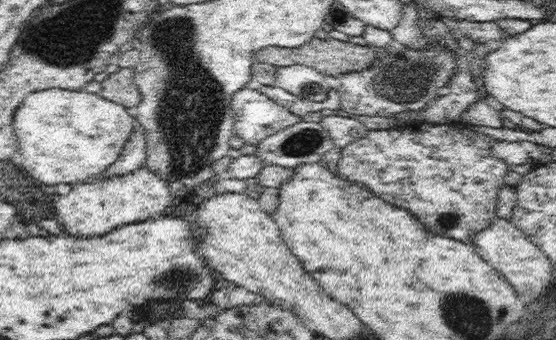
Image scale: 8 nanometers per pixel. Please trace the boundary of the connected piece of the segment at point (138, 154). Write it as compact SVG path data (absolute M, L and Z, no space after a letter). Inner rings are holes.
M140 123L135 124L134 132L130 136L130 140L126 142L124 150L120 153L118 160L112 163L103 173L98 175L99 178L106 178L106 176L124 176L134 172L136 168L145 166L145 136L143 128Z

